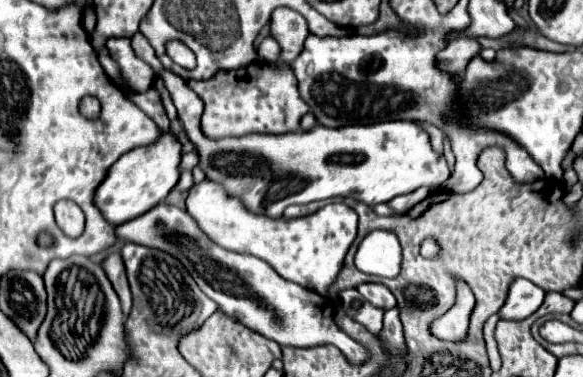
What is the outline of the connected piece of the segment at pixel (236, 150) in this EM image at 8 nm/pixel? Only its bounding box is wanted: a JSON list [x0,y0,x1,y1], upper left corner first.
[161,70,449,218]

